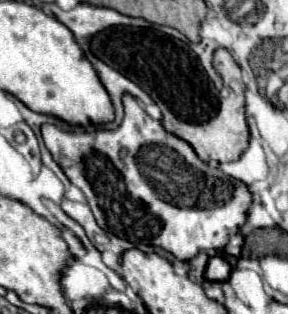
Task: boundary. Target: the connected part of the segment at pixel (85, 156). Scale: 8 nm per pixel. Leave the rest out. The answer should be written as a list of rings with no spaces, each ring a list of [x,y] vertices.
[[[131,95],[123,97],[123,105],[125,119],[115,131],[91,129],[69,133],[57,129],[55,125],[41,127],[45,147],[51,151],[55,163],[65,171],[69,181],[85,193],[97,225],[107,233],[131,241],[133,245],[143,243],[161,247],[173,253],[179,261],[191,261],[199,251],[223,249],[229,243],[229,237],[239,233],[247,221],[247,211],[253,201],[247,185],[203,163],[189,143],[167,133],[163,125],[151,119]]]

